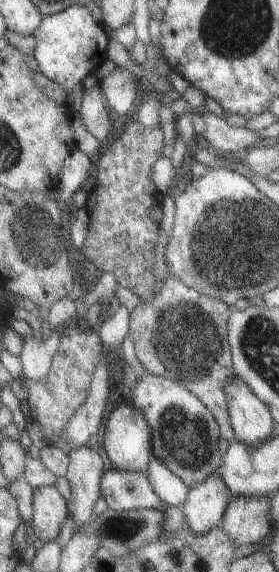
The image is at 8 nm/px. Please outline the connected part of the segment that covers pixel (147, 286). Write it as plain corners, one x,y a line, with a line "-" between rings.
128,121
127,128
96,162
96,184
87,193
85,208
90,218
82,255
104,273
112,273
118,286
136,293
140,302
149,301
163,282
154,276
155,245
159,223
150,216
154,206
161,205
160,193
151,179
152,166
163,156
162,124
146,128
138,121

